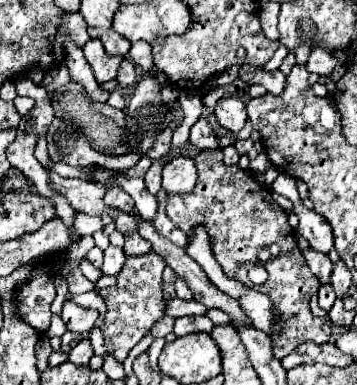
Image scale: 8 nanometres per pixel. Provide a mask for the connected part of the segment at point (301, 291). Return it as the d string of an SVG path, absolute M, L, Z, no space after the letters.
M204 149L204 151L200 151L194 157L194 163L196 163L196 169L198 169L198 183L186 195L184 193L172 193L168 197L168 207L166 207L168 217L176 227L186 233L188 241L191 240L194 227L196 225L204 225L206 227L206 233L208 233L208 237L212 241L214 257L218 259L220 267L224 269L224 273L228 277L238 279L238 281L244 281L244 283L250 283L248 269L254 267L254 265L266 267L266 271L268 271L270 277L268 277L268 281L264 285L258 285L256 289L262 291L262 293L266 293L266 295L270 295L272 301L274 301L274 307L282 313L282 331L272 333L274 357L276 359L286 357L298 345L302 345L306 341L328 343L330 341L330 333L332 333L330 321L328 319L322 319L322 317L314 317L310 313L310 307L308 307L308 301L318 291L320 281L314 277L314 273L310 273L310 269L308 269L308 265L304 261L304 255L298 249L296 233L294 233L294 229L288 223L286 211L272 199L270 191L264 185L260 185L248 171L242 171L238 165L232 165L232 167L224 165L222 151L220 149L214 149L214 151Z

